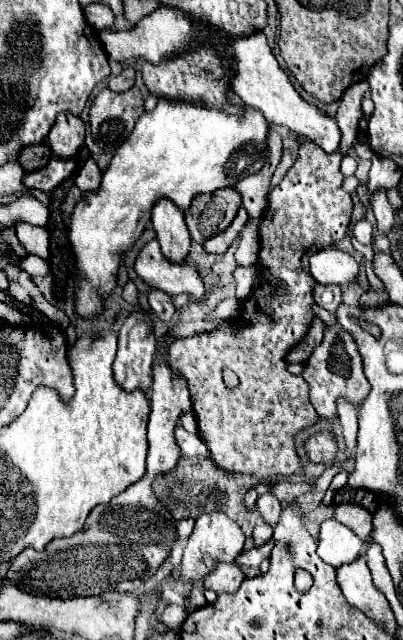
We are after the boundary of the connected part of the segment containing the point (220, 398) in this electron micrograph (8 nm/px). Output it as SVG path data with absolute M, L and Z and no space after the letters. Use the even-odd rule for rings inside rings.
M360 81L342 95L336 113L342 141L336 153L328 155L316 143L298 137L298 159L282 183L270 191L268 207L258 225L258 265L268 277L260 279L254 293L242 301L240 315L230 317L228 323L214 331L176 339L168 351L170 369L186 381L190 391L198 437L210 449L212 461L220 469L248 473L266 485L276 483L278 477L304 473L294 439L302 429L318 421L308 397L310 387L302 377L286 369L286 357L316 319L314 287L318 283L310 273L310 257L324 247L340 243L350 229L354 203L342 189L340 161L356 141L358 121L362 119L360 103L368 89L368 83ZM226 367L240 379L234 391L222 383L222 369Z

